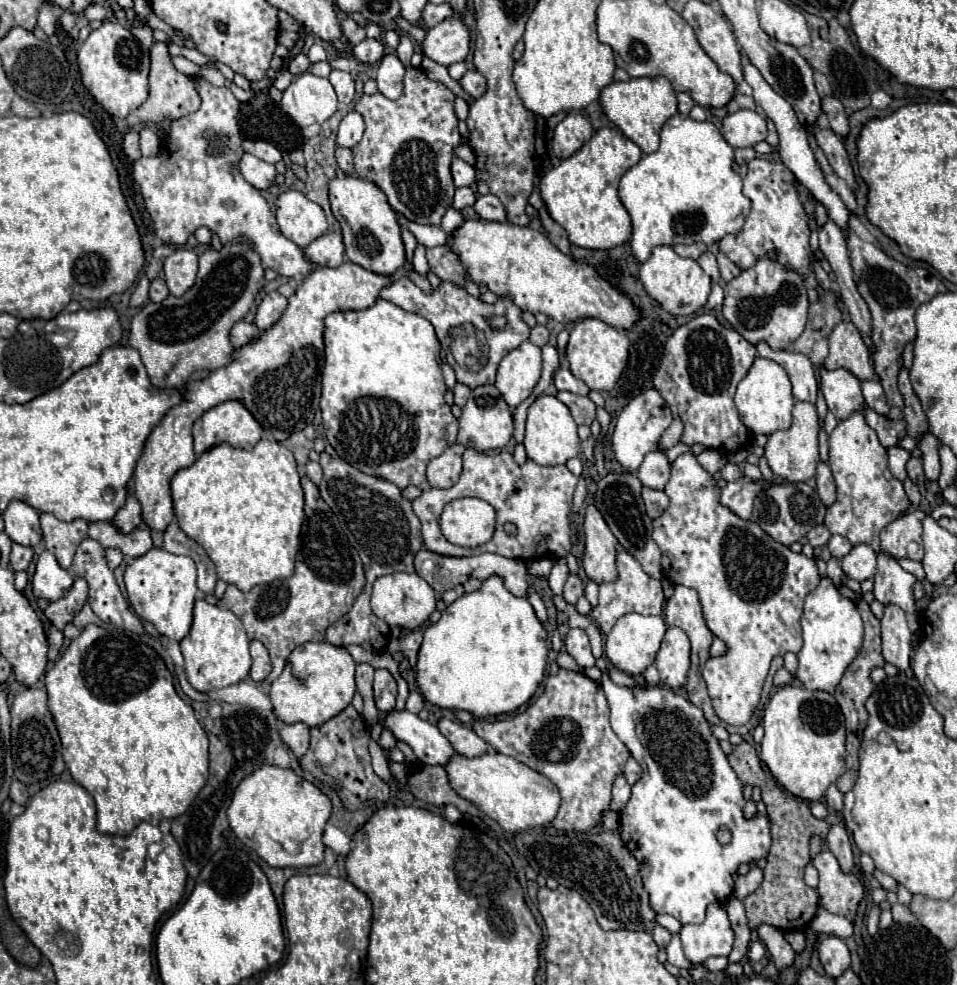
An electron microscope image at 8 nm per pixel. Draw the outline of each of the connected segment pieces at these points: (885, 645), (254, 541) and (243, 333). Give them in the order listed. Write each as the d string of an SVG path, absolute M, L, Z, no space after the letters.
M887 605L881 619L881 653L887 663L905 671L911 659L911 631L899 605Z
M261 439L251 451L235 449L227 443L215 445L199 459L175 473L171 479L173 509L179 527L199 543L217 567L217 577L235 585L243 593L261 583L293 575L295 555L299 551L299 533L305 519L303 489L293 453L273 439Z
M237 321L233 325L233 329L231 329L231 335L229 335L233 347L237 347L237 349L243 347L243 345L247 345L249 341L253 341L257 337L259 337L259 329L255 325L245 323L245 321Z

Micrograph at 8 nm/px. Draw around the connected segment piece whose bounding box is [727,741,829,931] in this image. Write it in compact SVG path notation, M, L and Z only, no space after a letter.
M743 741L741 745L735 745L733 751L727 755L727 759L729 759L729 765L733 767L733 771L737 773L739 781L743 781L743 785L761 789L761 799L767 807L767 817L771 821L773 843L771 843L771 849L767 855L767 865L763 867L763 883L757 887L757 891L753 891L751 895L747 895L743 899L749 927L755 929L765 923L765 925L777 927L781 931L803 931L819 909L817 889L805 885L805 881L803 881L803 869L805 869L805 863L809 861L809 839L813 835L817 835L825 843L829 825L821 819L815 819L805 801L801 801L799 797L795 797L795 795L787 793L783 787L779 787L779 783L773 779L773 775L767 769L763 769L761 759L751 743Z

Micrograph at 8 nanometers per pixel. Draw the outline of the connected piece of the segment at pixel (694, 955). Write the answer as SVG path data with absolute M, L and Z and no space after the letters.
M711 903L707 907L707 917L697 925L681 927L681 941L685 957L691 963L703 963L709 957L727 957L733 947L733 931L727 919L727 911L721 903Z

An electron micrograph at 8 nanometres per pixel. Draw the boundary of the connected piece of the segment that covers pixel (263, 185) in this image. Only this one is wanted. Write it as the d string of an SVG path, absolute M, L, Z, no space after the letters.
M251 153L243 155L239 167L241 167L241 173L243 173L245 181L251 183L257 189L269 189L275 183L275 175L277 175L275 165L265 163Z

